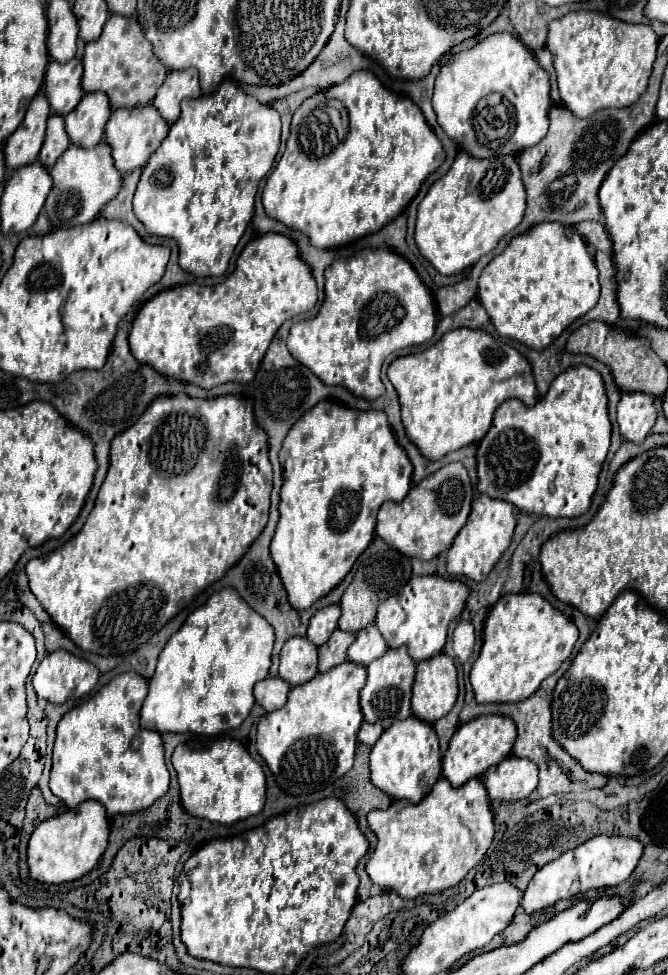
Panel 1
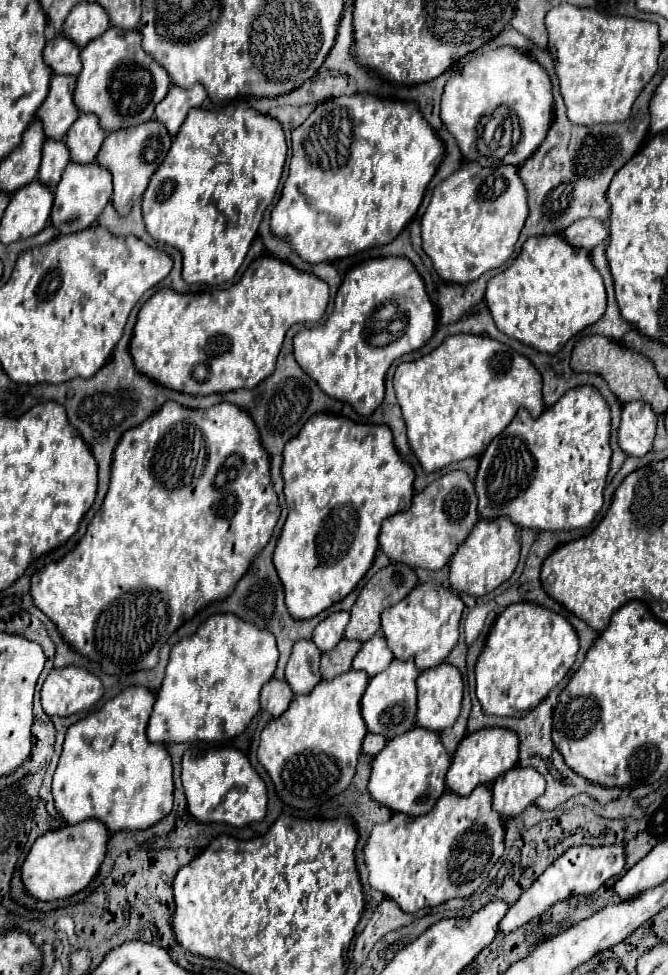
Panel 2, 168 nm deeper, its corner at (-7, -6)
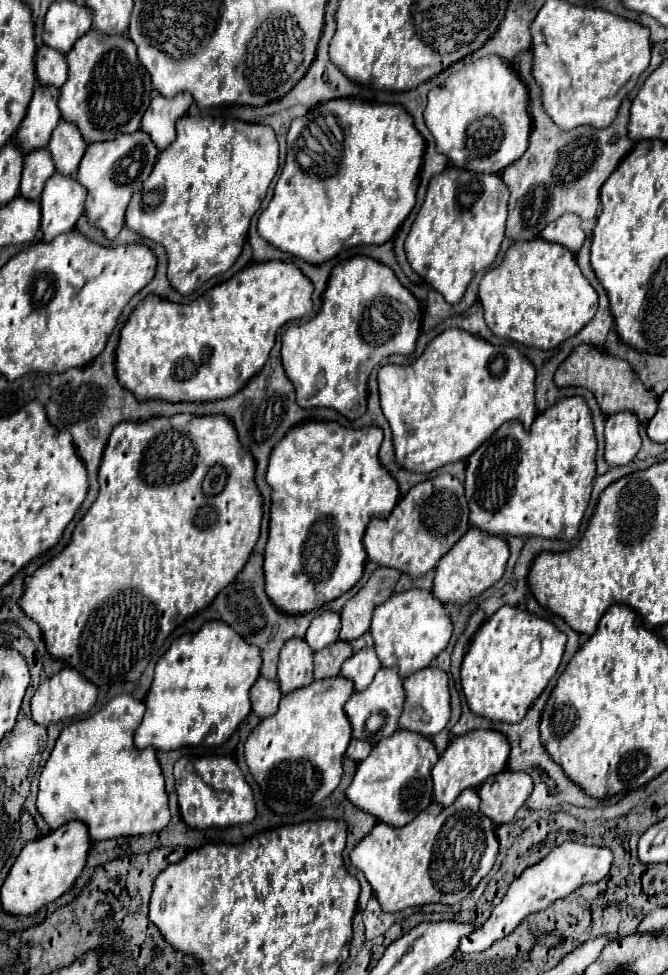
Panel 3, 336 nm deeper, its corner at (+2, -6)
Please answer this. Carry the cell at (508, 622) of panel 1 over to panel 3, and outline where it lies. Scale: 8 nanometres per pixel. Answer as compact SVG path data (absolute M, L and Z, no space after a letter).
M513 606L499 608L477 630L461 664L461 688L471 712L489 720L521 722L555 676L565 642L565 634L551 622Z

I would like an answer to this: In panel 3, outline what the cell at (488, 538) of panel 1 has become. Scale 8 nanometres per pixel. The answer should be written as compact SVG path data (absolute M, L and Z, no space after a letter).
M469 528L465 538L461 538L461 542L457 542L457 546L453 546L453 550L449 550L449 554L445 554L445 558L437 566L431 592L443 604L463 606L501 580L507 558L509 558L509 546L505 538L483 534L483 530L477 528Z

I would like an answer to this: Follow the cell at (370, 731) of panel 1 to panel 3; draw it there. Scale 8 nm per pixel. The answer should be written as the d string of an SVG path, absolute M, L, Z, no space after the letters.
M351 740L349 742L349 748L347 748L347 756L351 758L351 760L355 760L355 762L361 762L361 760L365 760L367 758L367 754L371 752L371 744L369 742L361 742L361 740Z

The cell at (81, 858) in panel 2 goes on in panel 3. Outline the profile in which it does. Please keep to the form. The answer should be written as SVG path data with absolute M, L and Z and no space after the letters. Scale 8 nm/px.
M67 822L59 830L53 830L47 836L29 842L17 856L1 888L3 912L13 916L31 916L39 912L39 908L43 908L45 904L51 904L59 896L63 896L79 878L85 866L89 846L91 838L83 822Z

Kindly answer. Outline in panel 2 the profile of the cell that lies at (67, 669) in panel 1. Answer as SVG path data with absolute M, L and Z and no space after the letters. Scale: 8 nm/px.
M54 668L42 684L42 708L48 716L70 716L90 710L102 694L100 678L86 668Z

